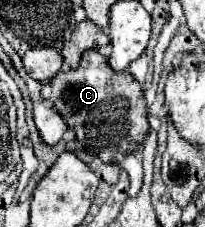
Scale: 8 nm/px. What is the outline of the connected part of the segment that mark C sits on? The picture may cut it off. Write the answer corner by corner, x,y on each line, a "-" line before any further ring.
96,48
82,56
76,70
62,70
56,74
56,78
42,88
42,96
64,116
68,126
74,130
76,140
106,164
114,164
120,154
124,156
134,152
150,130
140,84
128,72
114,72
106,56
102,56

